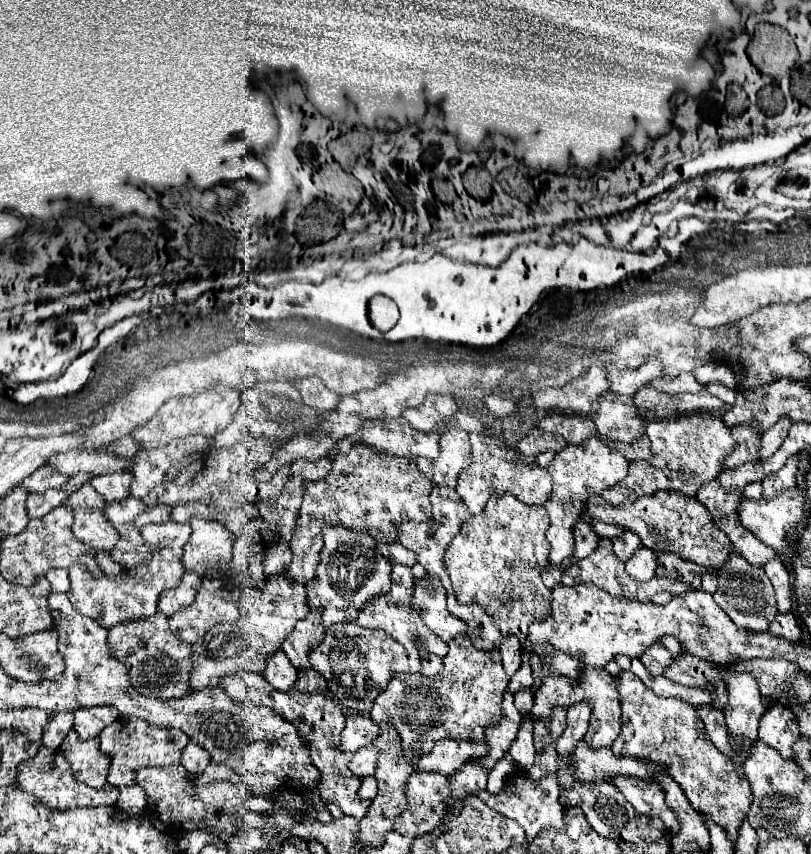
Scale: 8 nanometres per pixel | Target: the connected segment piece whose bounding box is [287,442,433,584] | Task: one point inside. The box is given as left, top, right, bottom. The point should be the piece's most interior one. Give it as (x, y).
(374, 496)

